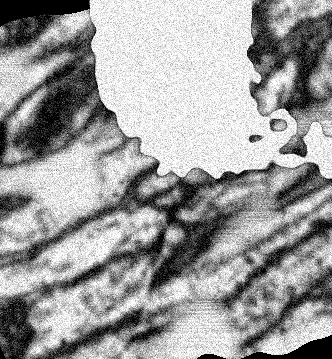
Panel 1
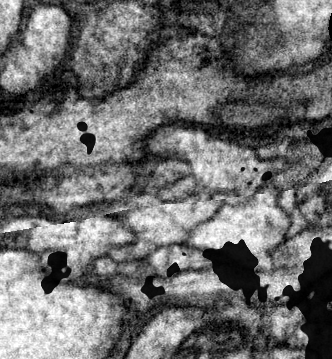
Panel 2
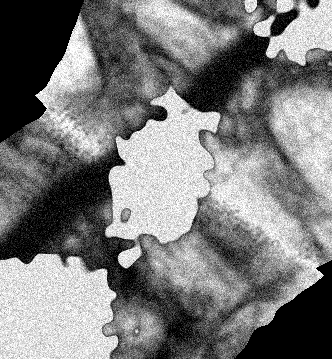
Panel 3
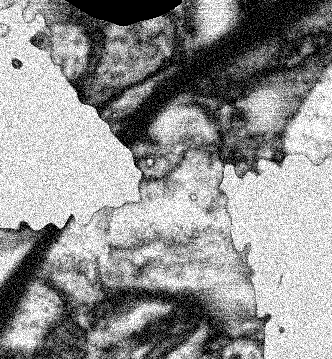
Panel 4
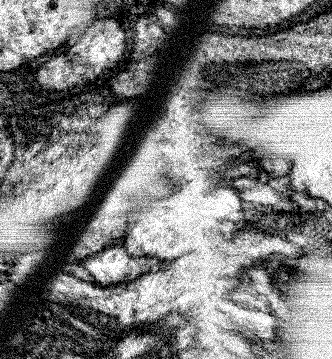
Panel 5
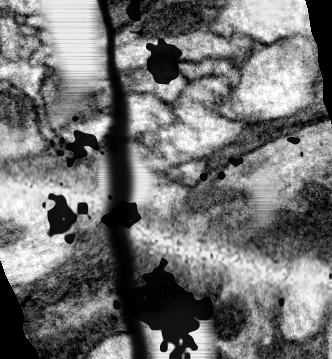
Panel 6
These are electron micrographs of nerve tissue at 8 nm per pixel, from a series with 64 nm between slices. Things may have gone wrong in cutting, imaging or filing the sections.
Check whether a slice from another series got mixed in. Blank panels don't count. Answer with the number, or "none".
1

